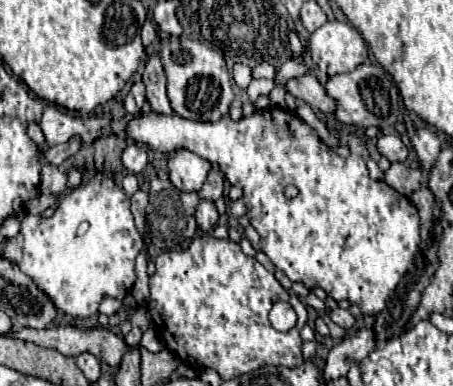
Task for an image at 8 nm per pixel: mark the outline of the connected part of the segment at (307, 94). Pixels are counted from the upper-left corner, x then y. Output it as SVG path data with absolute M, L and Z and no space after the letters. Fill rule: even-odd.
M306 74L306 76L300 76L300 78L290 80L286 84L286 90L292 96L296 96L296 98L304 100L306 104L310 104L314 110L320 110L326 116L336 114L338 102L326 94L326 90L320 84L320 80L316 76L312 76L312 74Z

